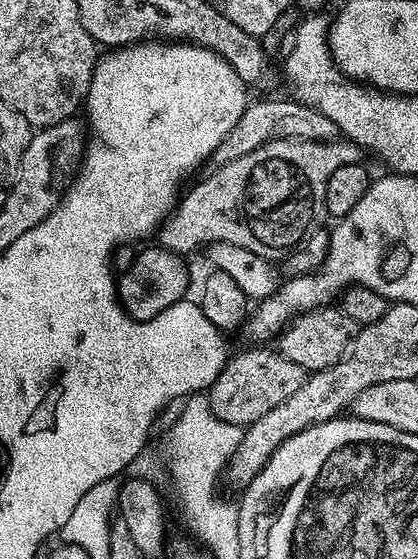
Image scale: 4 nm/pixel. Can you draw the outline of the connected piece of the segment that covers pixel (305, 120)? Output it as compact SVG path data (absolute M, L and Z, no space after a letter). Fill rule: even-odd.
M268 98L265 102L244 106L238 124L234 124L226 140L218 144L210 162L213 167L224 166L230 160L238 160L238 156L246 156L246 152L254 152L254 148L262 148L262 144L273 142L276 138L297 138L303 142L331 142L337 134L334 120L322 116L322 112L295 100L287 102L284 98Z

